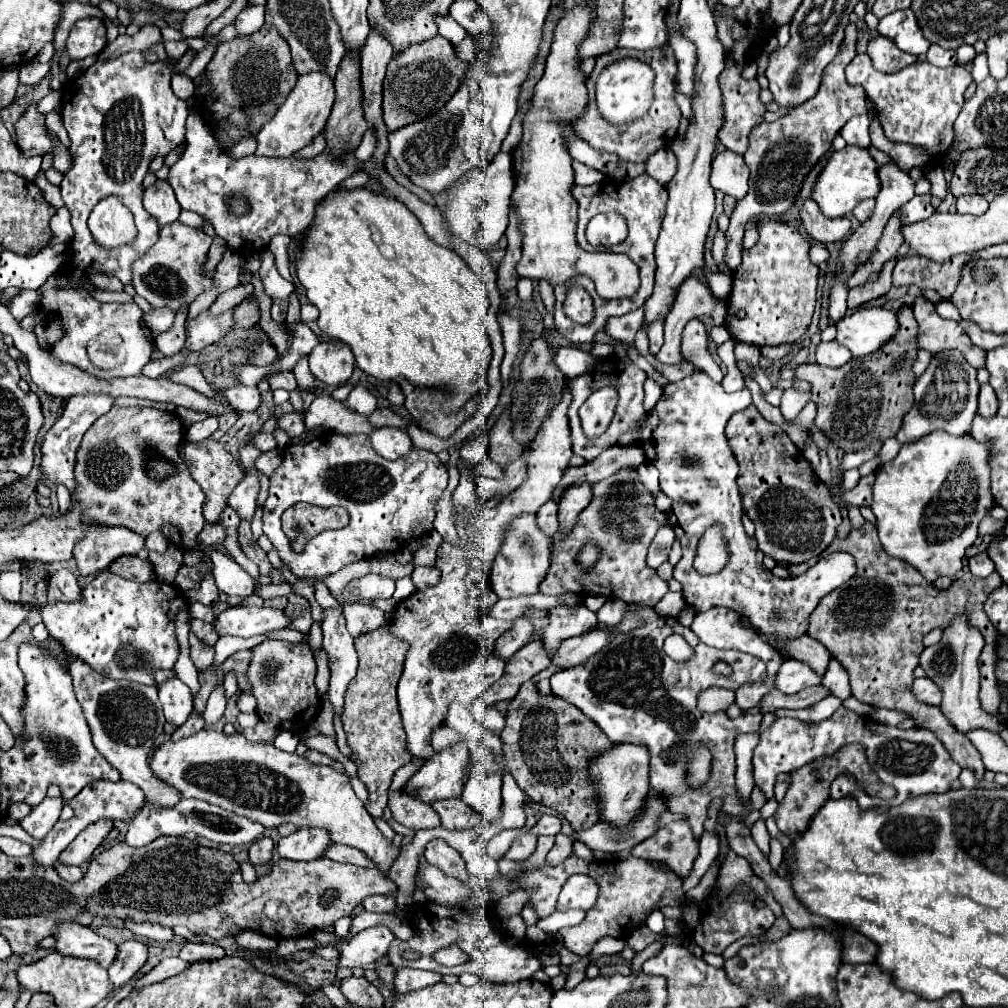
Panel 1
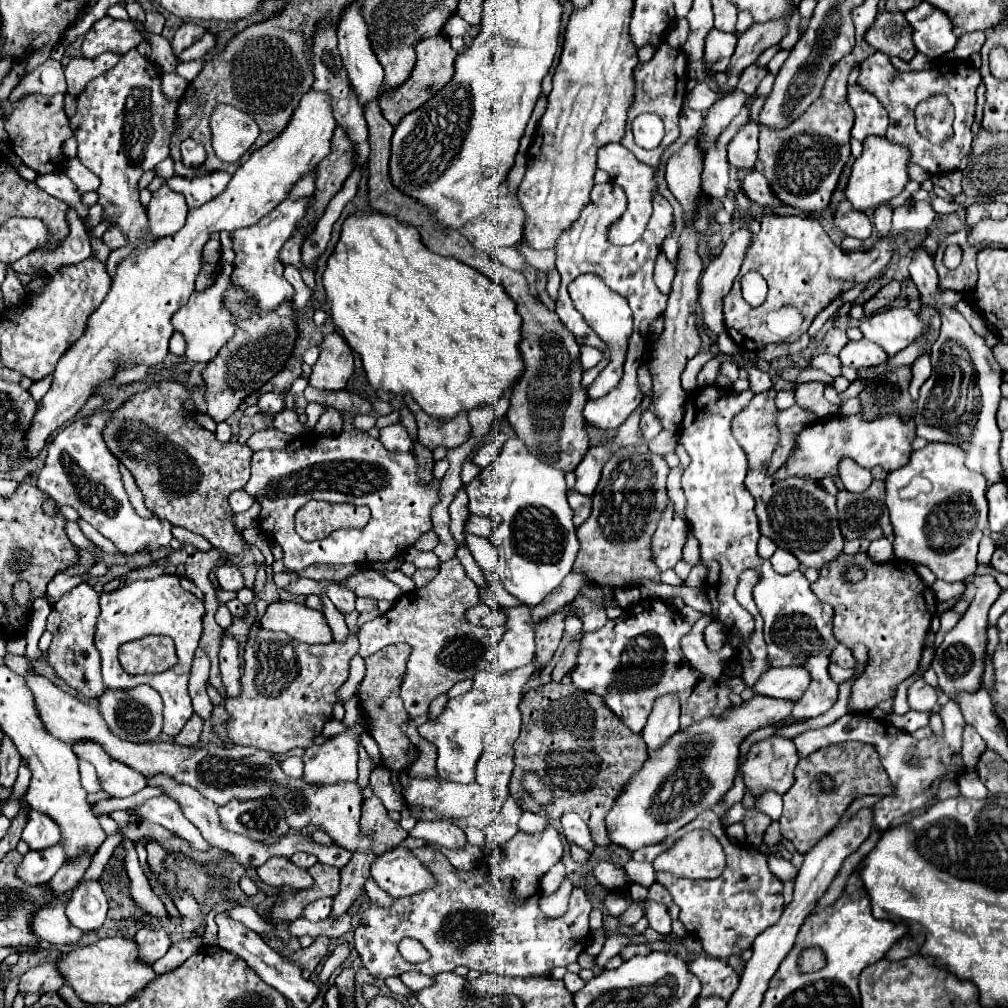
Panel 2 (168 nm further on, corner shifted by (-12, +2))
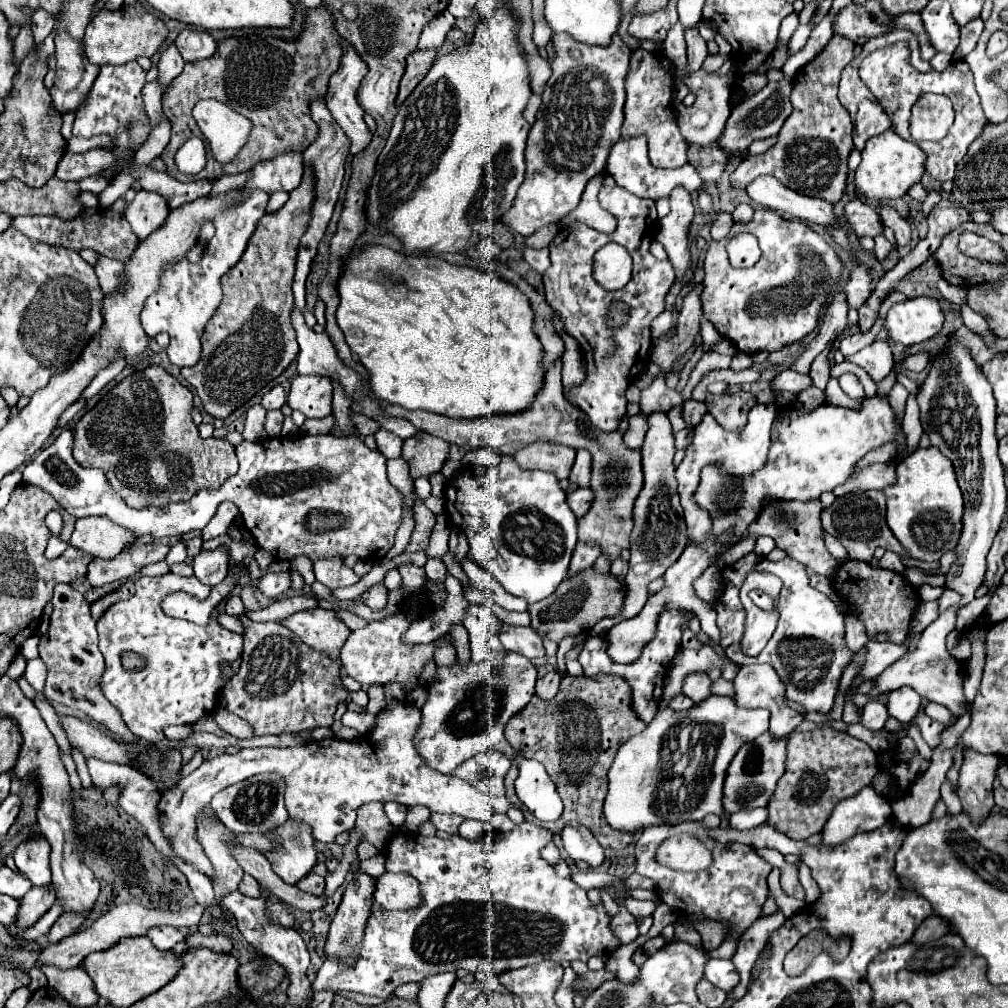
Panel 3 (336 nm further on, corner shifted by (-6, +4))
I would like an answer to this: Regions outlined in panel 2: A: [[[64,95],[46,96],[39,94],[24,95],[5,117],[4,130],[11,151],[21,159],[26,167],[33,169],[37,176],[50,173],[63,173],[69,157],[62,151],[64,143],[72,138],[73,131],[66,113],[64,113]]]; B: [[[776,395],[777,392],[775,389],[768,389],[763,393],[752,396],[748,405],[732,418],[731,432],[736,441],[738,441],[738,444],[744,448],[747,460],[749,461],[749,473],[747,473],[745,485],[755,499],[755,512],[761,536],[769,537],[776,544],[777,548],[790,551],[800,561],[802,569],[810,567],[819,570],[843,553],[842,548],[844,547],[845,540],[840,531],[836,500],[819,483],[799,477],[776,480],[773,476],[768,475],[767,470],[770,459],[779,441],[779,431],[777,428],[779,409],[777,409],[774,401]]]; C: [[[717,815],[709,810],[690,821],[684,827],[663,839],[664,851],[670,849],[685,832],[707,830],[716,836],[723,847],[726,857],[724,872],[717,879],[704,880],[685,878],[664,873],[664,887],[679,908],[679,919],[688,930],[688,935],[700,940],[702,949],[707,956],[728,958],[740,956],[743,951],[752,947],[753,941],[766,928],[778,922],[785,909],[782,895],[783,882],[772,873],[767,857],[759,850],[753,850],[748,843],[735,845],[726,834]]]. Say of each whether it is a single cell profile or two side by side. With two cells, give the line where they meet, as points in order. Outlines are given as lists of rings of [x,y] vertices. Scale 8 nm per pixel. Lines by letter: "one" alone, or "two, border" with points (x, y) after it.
A: one
B: one
C: one

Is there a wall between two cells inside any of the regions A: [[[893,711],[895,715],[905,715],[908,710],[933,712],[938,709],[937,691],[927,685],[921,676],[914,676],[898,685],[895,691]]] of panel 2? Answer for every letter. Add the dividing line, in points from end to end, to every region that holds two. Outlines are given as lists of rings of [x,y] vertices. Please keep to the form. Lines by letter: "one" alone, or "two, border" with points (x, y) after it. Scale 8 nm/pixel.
A: two, border (916, 676), (906, 690), (906, 702), (909, 709)

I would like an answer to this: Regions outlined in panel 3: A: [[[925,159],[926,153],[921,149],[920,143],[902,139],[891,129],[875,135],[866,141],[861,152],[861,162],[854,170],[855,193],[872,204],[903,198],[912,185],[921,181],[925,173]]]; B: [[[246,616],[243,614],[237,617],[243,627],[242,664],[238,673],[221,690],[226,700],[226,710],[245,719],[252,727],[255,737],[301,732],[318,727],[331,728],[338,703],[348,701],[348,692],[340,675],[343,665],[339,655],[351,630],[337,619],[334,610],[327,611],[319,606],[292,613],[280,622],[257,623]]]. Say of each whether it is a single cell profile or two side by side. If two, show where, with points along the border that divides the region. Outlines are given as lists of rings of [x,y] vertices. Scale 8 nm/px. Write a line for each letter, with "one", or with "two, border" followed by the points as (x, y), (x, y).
A: one
B: two, border (280, 621), (309, 646), (338, 658)

